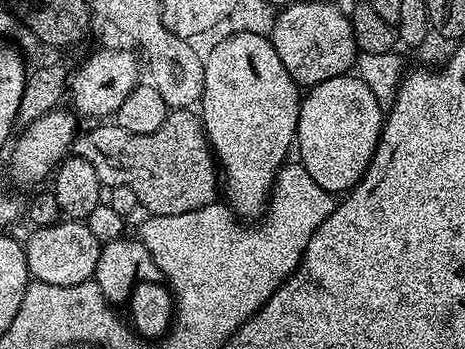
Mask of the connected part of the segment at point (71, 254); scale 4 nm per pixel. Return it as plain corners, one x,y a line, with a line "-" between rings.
62,219
55,225
34,228
32,232
23,241
32,280
51,283
55,287
75,287
84,281
93,280
95,263
99,263
103,242
91,235
91,227
87,227
84,220

